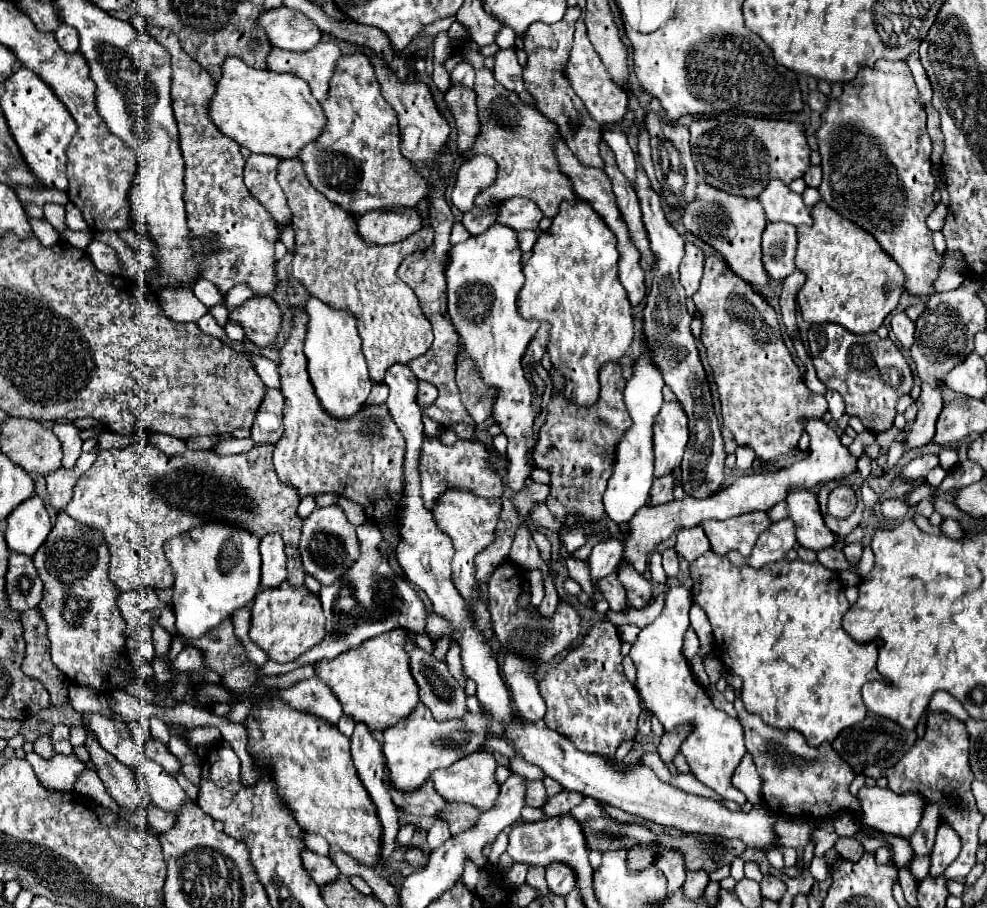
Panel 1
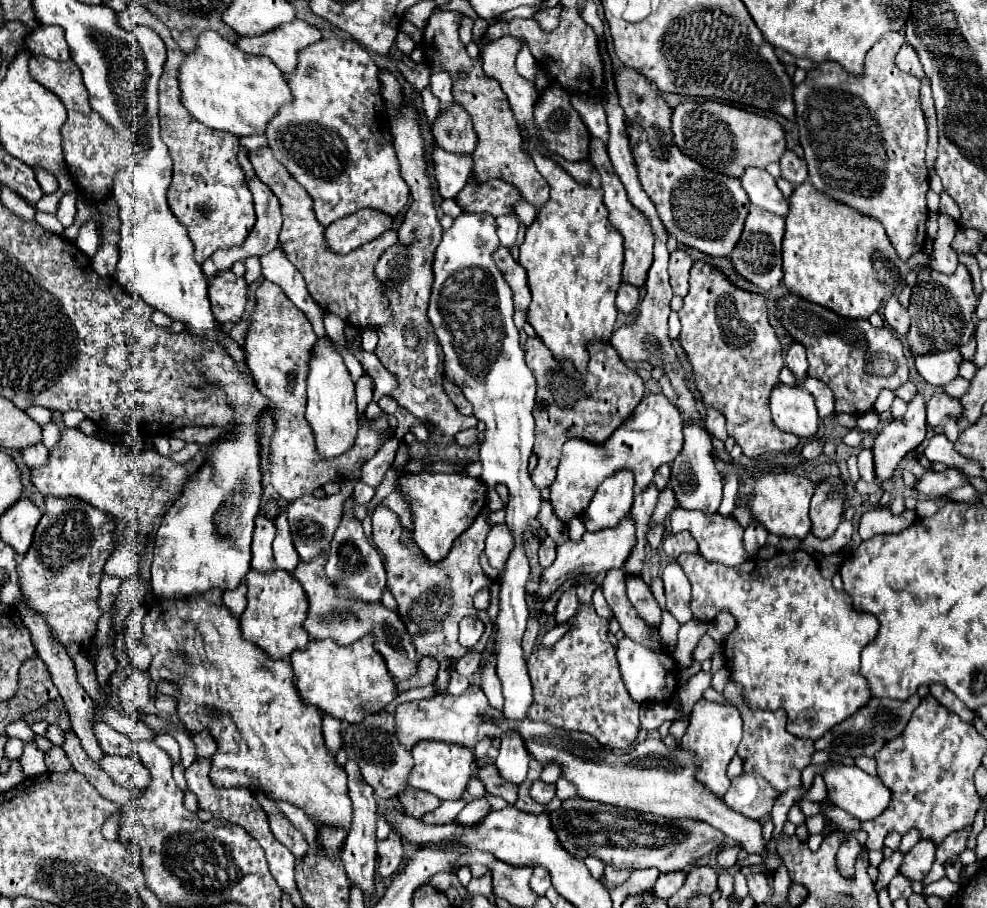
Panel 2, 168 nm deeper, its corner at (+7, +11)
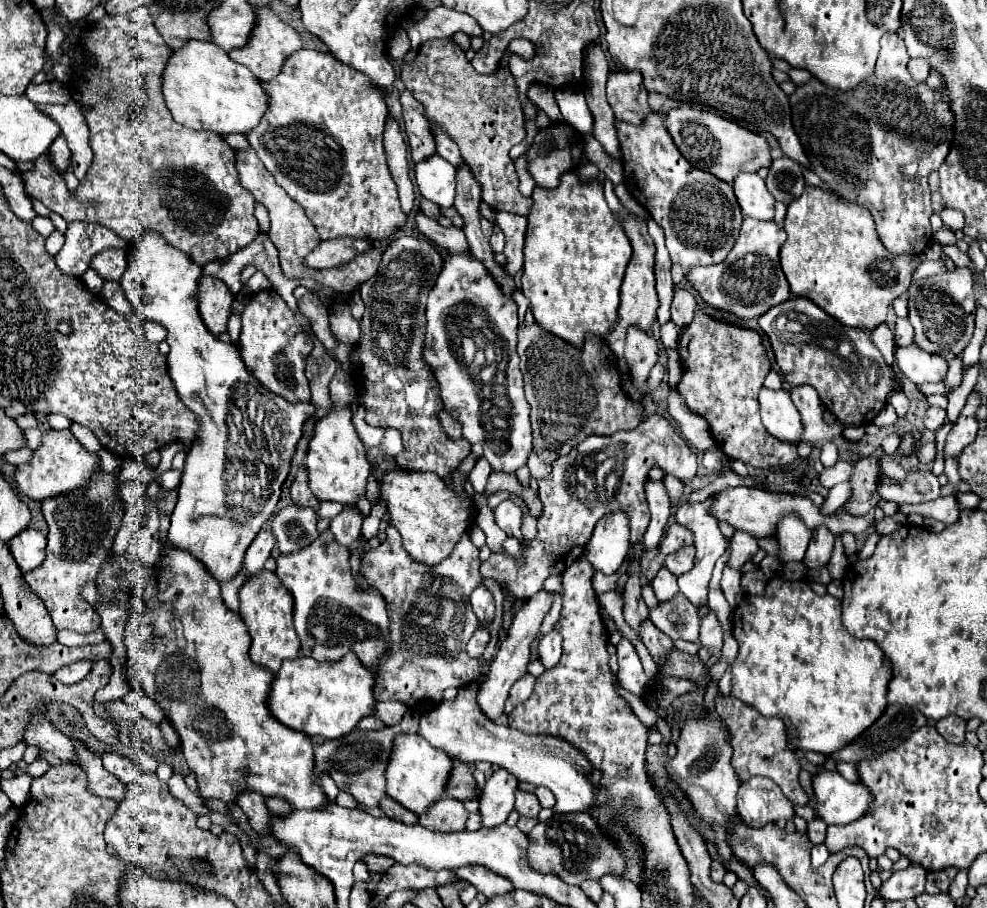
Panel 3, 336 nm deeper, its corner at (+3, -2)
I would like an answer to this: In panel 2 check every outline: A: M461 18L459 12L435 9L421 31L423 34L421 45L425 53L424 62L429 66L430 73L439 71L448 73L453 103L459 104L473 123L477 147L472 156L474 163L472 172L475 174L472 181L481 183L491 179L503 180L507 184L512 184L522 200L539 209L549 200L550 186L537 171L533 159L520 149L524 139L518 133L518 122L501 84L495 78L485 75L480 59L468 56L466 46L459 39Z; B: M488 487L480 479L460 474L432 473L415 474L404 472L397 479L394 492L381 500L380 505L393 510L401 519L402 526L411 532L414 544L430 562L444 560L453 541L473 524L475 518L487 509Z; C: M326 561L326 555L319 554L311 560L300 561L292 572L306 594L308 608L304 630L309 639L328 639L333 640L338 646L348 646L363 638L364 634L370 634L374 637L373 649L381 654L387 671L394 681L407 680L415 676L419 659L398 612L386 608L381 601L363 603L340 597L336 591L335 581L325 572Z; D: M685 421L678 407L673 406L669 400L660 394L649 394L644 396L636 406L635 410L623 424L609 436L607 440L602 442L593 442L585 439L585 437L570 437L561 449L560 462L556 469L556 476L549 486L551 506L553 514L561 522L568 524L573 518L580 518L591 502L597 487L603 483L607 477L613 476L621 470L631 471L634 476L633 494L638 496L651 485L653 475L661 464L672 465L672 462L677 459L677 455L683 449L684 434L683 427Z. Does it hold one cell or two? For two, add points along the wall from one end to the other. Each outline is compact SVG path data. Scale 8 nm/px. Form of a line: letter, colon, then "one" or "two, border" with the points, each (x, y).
A: one
B: two, border (397, 485), (401, 497), (408, 505), (409, 511), (412, 514), (411, 531)
C: one
D: one

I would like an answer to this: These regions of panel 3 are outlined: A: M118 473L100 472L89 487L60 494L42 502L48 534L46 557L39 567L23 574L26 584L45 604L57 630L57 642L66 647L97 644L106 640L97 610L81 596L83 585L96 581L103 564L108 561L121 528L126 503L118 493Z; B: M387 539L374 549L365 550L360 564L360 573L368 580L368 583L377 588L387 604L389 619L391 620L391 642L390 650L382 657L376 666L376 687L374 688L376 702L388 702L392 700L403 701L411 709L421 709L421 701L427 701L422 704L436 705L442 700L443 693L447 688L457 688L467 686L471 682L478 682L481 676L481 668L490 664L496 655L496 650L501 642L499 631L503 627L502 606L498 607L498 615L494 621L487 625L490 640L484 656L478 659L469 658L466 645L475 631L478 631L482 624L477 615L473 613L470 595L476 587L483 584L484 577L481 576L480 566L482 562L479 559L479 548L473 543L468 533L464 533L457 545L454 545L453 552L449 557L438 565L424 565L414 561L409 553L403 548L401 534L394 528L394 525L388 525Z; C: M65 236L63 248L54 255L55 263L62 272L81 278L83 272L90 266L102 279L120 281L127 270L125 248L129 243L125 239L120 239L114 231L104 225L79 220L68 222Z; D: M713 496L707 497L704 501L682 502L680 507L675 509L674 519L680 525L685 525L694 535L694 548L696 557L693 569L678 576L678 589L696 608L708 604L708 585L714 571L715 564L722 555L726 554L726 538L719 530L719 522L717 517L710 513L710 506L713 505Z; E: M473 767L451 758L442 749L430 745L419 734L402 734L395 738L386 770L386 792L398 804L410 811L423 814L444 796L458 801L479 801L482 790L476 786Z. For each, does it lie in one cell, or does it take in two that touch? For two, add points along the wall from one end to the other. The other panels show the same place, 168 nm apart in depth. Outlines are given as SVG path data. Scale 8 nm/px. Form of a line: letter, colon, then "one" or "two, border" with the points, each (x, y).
A: two, border (101, 626), (85, 633), (69, 629), (58, 630)
B: one
C: two, border (124, 249), (116, 246), (104, 248), (93, 257), (89, 263), (90, 265)
D: one
E: two, border (453, 758), (449, 778), (445, 784), (446, 795)

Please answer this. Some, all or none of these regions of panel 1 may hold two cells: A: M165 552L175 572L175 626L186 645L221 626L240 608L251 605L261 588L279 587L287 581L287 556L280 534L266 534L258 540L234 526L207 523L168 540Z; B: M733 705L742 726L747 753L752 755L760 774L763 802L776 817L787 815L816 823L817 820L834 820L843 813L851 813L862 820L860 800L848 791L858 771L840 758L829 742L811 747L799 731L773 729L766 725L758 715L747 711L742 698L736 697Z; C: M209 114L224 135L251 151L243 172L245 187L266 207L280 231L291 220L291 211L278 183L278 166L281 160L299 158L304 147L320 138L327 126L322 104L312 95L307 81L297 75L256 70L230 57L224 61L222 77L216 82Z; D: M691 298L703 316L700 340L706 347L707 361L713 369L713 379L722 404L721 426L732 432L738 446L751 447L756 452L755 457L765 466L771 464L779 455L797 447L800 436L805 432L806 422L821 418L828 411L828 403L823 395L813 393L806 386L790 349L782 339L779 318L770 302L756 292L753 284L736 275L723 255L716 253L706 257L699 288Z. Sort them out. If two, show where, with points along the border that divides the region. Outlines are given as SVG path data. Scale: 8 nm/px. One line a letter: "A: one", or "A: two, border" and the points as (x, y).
A: two, border (260, 540), (258, 549), (260, 554), (261, 587)
B: one
C: two, border (252, 153), (272, 154), (280, 160)
D: one

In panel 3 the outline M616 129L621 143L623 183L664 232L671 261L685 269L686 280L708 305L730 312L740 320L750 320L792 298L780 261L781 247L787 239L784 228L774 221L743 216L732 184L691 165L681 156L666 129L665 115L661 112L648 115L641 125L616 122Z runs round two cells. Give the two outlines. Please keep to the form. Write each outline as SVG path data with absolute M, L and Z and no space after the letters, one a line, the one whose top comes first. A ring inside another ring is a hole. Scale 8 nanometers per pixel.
M661 112L648 115L641 125L616 122L616 129L621 143L623 183L664 232L673 264L686 269L725 261L744 218L732 184L691 165L681 156Z
M744 216L738 239L725 261L686 268L686 280L713 308L730 312L740 320L759 318L772 307L792 298L780 261L781 247L786 239L787 233L776 222Z

